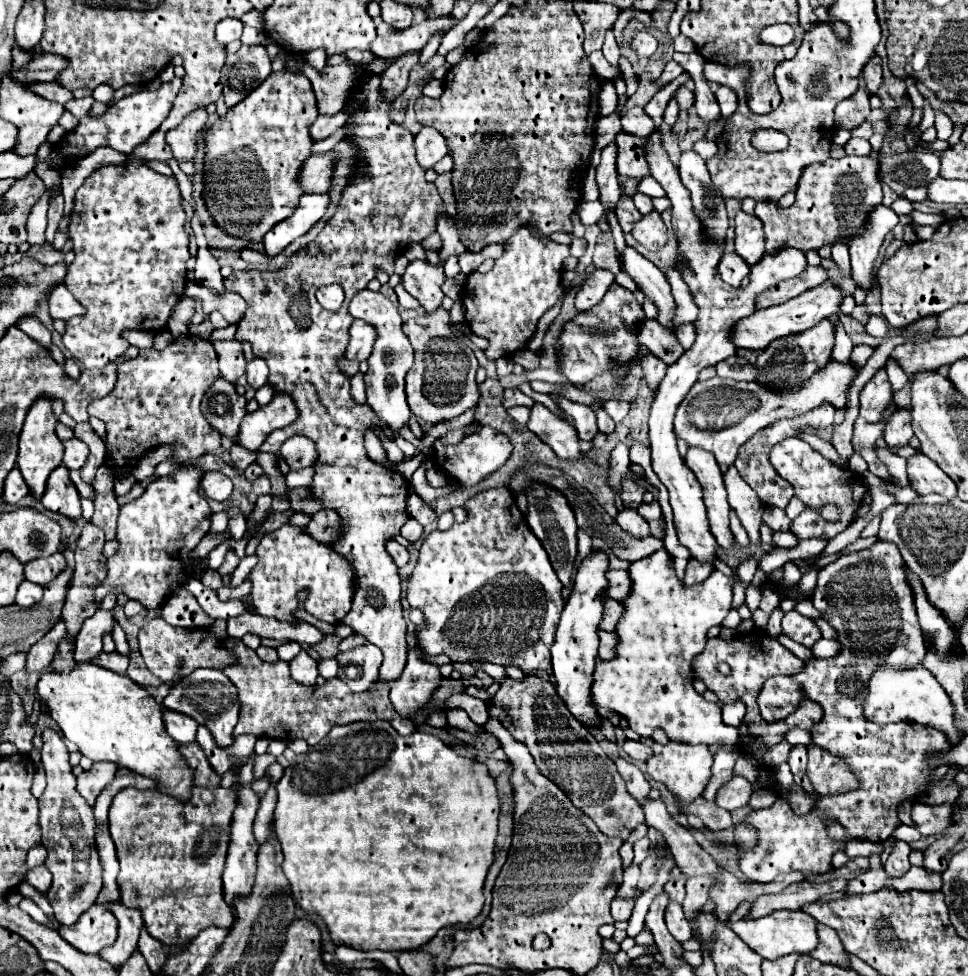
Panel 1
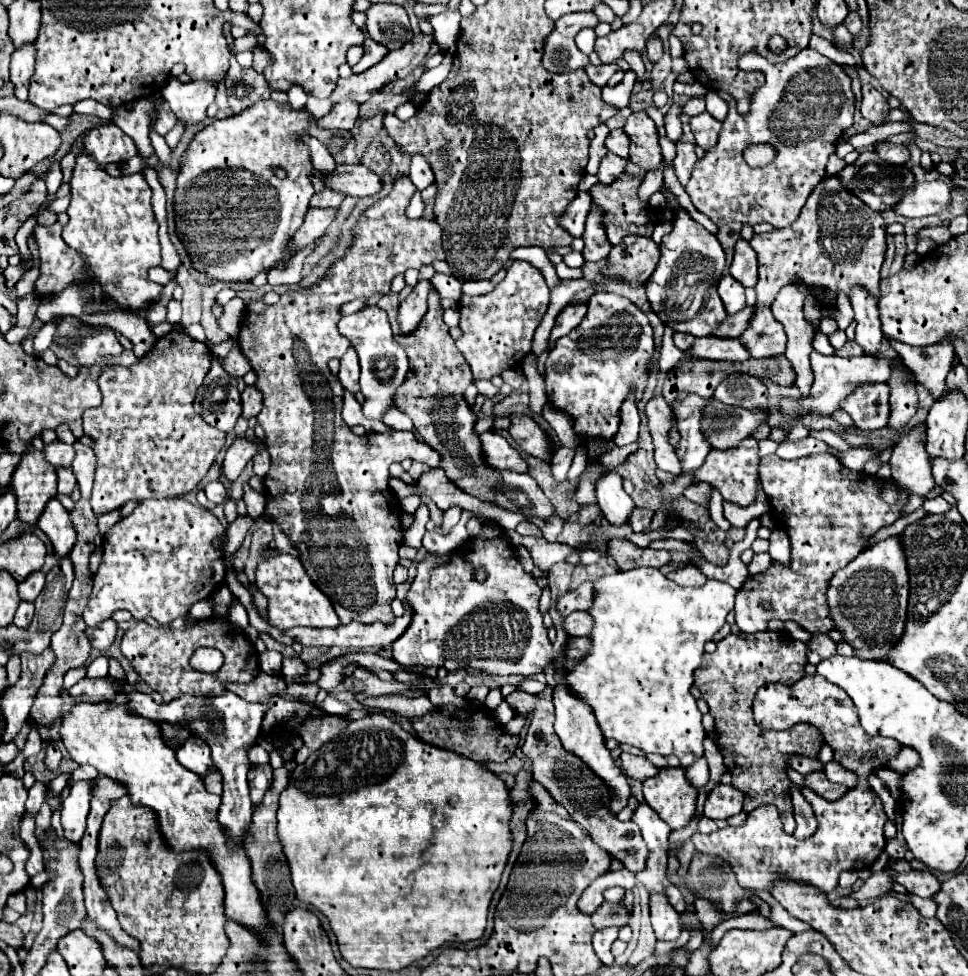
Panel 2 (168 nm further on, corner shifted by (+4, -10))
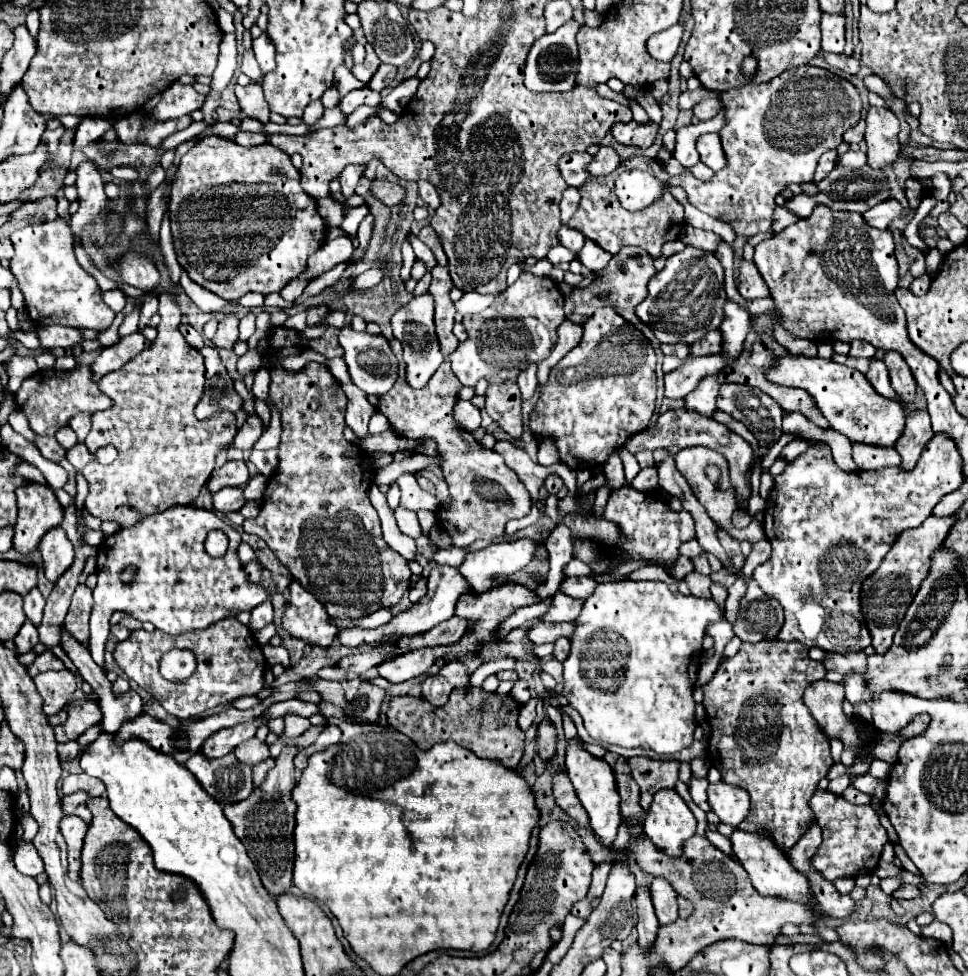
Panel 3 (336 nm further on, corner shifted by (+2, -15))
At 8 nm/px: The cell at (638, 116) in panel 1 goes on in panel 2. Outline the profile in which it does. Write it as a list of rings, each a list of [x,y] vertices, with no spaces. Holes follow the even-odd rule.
[[[620,128],[618,130],[612,130],[608,134],[608,138],[606,138],[608,152],[612,152],[612,154],[616,154],[620,158],[626,158],[626,160],[628,160],[628,146],[630,146],[630,140],[624,134],[624,130],[620,130]]]

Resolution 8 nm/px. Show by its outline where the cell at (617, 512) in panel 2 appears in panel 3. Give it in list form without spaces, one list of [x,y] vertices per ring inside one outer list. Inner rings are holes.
[[[616,453],[610,455],[610,459],[602,465],[602,471],[606,475],[606,487],[610,487],[612,491],[616,491],[624,485],[624,469],[622,469],[622,461]]]

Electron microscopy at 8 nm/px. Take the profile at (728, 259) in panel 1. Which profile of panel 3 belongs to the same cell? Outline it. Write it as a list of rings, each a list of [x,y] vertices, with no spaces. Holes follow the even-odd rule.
[[[728,299],[724,305],[724,321],[720,325],[722,337],[724,337],[724,353],[728,359],[736,359],[738,353],[742,351],[742,343],[750,331],[750,313],[740,307],[736,301]]]

